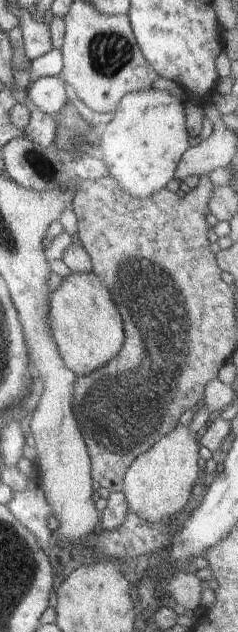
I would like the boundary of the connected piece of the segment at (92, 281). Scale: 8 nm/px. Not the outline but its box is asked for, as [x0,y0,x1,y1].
[49,272,124,377]

